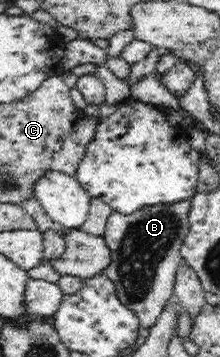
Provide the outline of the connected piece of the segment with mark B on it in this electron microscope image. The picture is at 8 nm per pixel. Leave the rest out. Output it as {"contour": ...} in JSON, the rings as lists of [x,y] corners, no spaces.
{"contour":[[[193,196],[186,197],[186,199],[178,199],[174,201],[174,203],[154,203],[148,205],[142,205],[142,207],[138,207],[134,209],[134,211],[129,213],[123,213],[120,211],[116,211],[111,209],[108,213],[108,217],[105,219],[105,235],[101,237],[101,239],[105,239],[105,245],[108,246],[108,250],[111,256],[109,260],[109,265],[106,267],[106,274],[108,277],[116,283],[116,292],[119,293],[120,300],[123,301],[124,304],[128,305],[128,308],[134,310],[139,316],[139,320],[141,321],[141,325],[143,327],[149,328],[152,327],[156,317],[160,315],[160,311],[164,308],[164,303],[173,295],[173,288],[175,285],[175,276],[177,270],[183,265],[184,257],[182,256],[181,251],[183,250],[184,241],[186,241],[186,237],[188,233],[190,233],[192,229],[192,221],[191,221],[191,209],[192,209],[192,200]]]}

